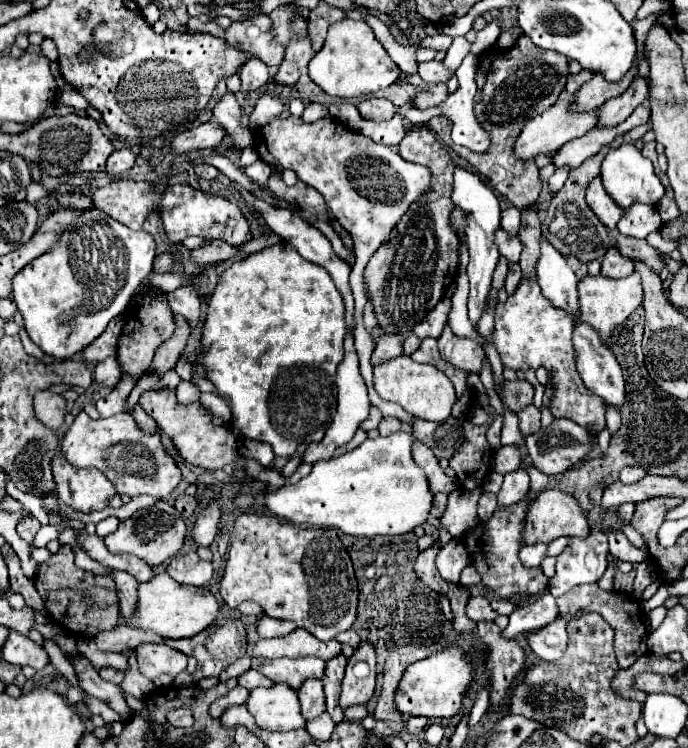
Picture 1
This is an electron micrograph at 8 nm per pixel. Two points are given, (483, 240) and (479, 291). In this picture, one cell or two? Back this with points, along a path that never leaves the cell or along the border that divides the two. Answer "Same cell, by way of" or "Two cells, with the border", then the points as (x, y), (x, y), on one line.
Same cell, by way of (483, 282)

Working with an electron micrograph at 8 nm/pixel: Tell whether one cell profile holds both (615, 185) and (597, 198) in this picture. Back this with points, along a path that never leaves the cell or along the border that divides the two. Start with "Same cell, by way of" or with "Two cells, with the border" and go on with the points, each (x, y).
Two cells, with the border (599, 177), (601, 177), (602, 179), (605, 191), (608, 192), (608, 194), (616, 201), (616, 204), (618, 204), (619, 207), (622, 207), (624, 209)

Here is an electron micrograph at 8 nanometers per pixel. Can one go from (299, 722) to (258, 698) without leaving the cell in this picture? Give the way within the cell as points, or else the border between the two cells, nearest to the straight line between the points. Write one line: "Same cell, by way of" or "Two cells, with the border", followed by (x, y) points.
Same cell, by way of (276, 708), (260, 704)

